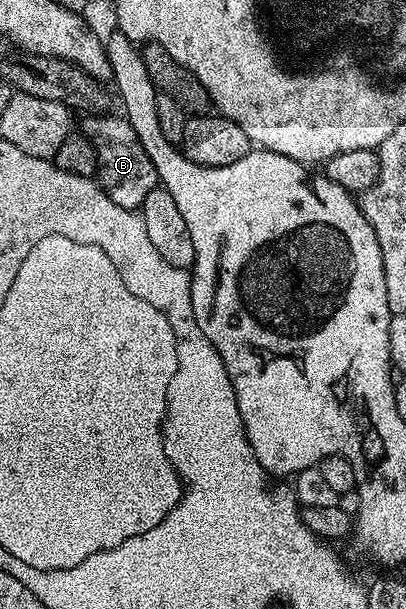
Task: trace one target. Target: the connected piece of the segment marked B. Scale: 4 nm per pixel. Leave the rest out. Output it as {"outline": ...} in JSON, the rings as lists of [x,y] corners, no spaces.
{"outline":[[[89,115],[84,118],[83,132],[97,152],[95,180],[106,195],[119,203],[119,207],[140,210],[150,191],[158,188],[159,178],[151,159],[147,159],[147,151],[143,151],[139,144],[139,135],[135,135],[131,123],[121,115],[109,116]]]}

